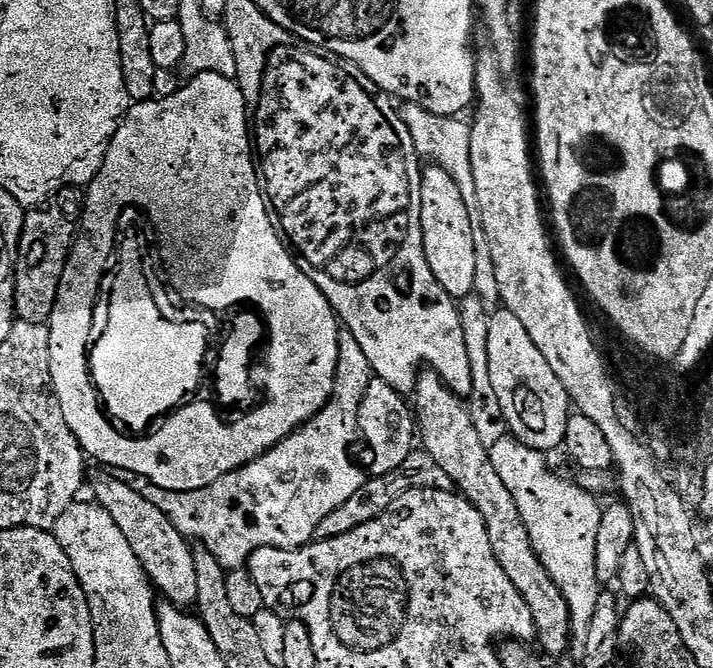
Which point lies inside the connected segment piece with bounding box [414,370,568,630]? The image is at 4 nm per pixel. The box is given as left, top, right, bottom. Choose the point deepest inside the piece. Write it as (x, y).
(450, 436)

